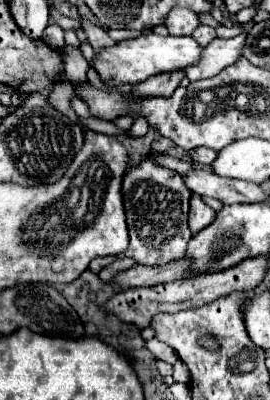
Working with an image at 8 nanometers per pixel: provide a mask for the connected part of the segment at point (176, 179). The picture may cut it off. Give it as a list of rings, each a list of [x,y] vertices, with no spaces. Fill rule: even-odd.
[[[145,155],[139,165],[133,165],[123,175],[123,205],[127,215],[127,229],[129,229],[129,249],[115,257],[97,257],[91,261],[89,271],[99,275],[103,267],[119,257],[131,257],[135,263],[141,265],[163,265],[175,259],[181,259],[187,251],[187,243],[193,237],[187,225],[189,213],[189,199],[191,191],[183,183],[183,177],[177,171],[161,167],[155,163],[153,155]]]

